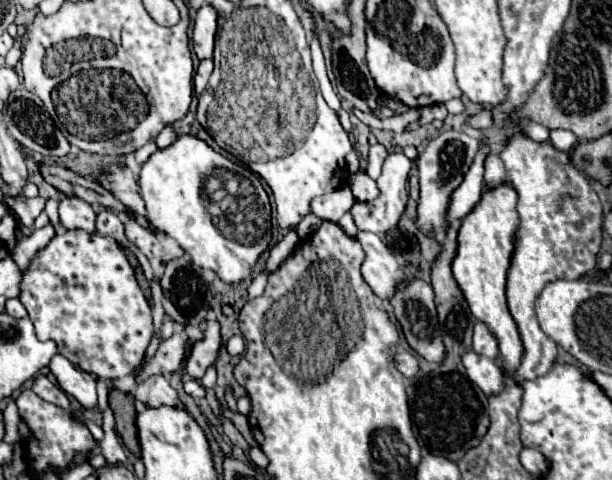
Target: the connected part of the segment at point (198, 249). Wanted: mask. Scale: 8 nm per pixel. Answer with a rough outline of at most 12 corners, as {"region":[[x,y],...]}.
{"region":[[194,135],[140,167],[146,219],[224,283],[268,247],[260,177]]}

